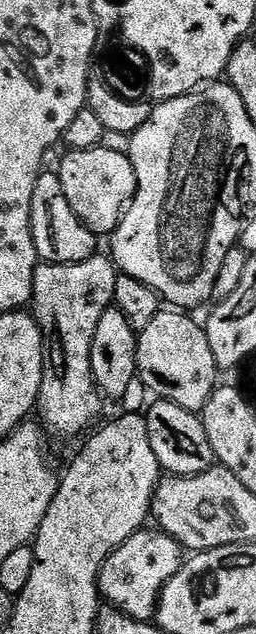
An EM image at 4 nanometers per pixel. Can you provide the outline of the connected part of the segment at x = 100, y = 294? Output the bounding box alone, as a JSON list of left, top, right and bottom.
[31,253,118,435]

